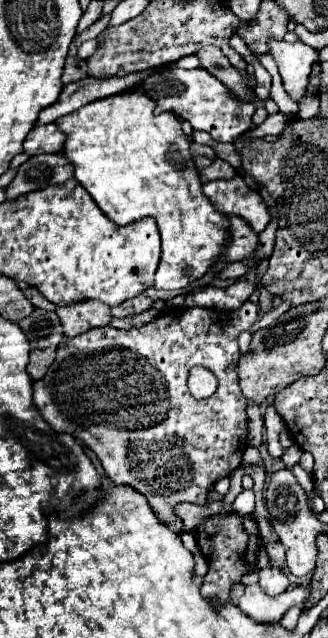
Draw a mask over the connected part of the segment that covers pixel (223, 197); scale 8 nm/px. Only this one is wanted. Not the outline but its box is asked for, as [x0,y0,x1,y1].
[202,174,272,234]

